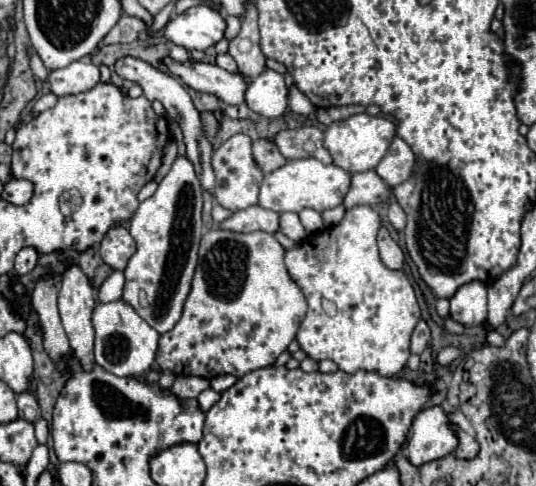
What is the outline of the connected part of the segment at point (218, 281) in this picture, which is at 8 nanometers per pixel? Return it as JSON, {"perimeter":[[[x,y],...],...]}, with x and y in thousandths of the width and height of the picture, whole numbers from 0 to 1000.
{"perimeter":[[[388,473],[373,498],[373,531],[340,654],[317,683],[299,691],[299,716],[291,728],[295,753],[328,774],[373,774],[384,782],[410,770],[448,778],[470,761],[507,753],[549,700],[571,646],[571,613],[541,572],[530,523],[534,514],[500,477],[440,481],[425,473]]]}

